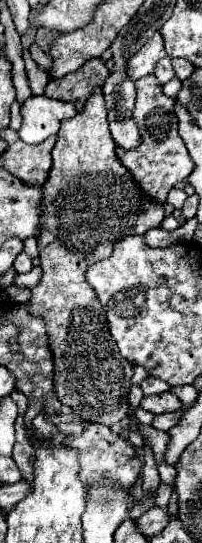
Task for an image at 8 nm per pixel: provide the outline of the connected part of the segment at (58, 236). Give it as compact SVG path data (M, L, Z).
M98 87L92 91L84 109L72 119L64 119L60 125L58 141L52 149L52 171L42 187L40 209L42 215L38 249L40 267L44 273L40 283L32 289L32 299L28 303L34 315L42 315L46 319L50 349L54 353L54 389L60 401L78 411L82 419L110 427L128 417L132 365L116 351L116 341L108 331L104 307L94 289L86 283L86 271L92 263L112 255L114 241L120 241L128 235L144 235L148 229L160 227L160 221L164 219L164 203L156 203L144 195L140 185L132 179L130 171L122 167L120 157L116 155L116 143L110 137L102 89Z

